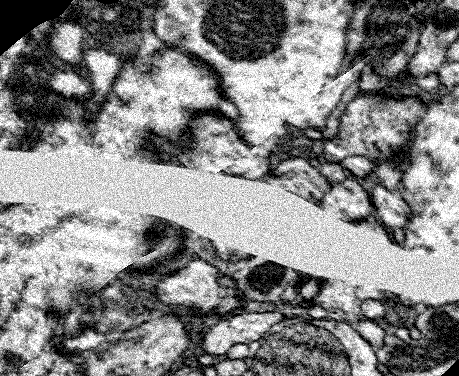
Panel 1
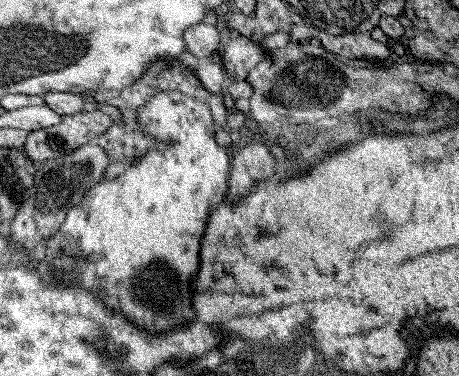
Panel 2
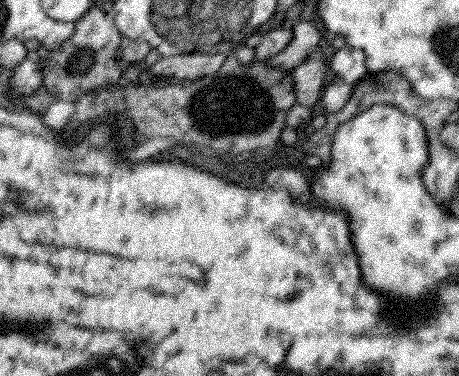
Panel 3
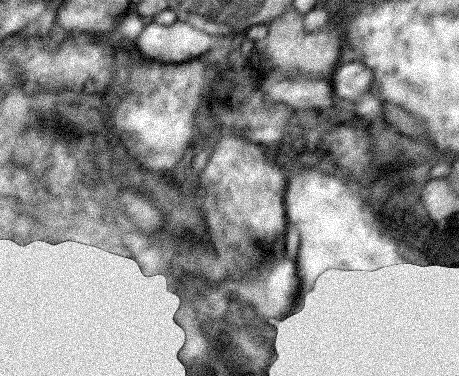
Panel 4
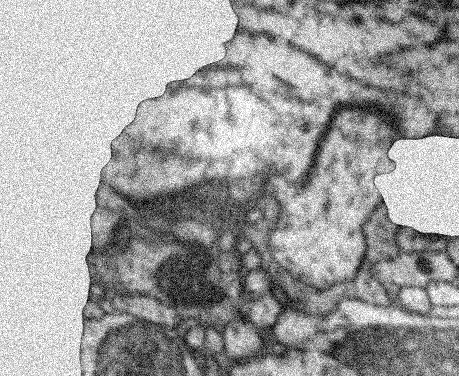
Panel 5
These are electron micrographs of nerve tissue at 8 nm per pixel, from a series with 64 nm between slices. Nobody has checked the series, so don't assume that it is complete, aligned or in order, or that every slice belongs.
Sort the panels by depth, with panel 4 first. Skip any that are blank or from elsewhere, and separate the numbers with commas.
4, 1, 2, 3, 5

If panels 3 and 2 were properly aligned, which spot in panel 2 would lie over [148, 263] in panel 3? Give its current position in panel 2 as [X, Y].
[387, 231]

